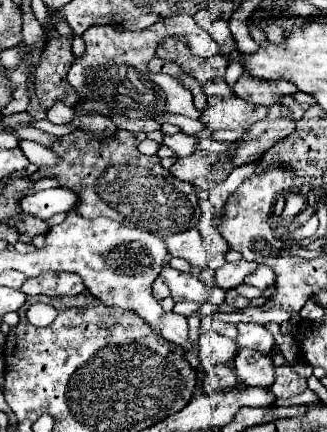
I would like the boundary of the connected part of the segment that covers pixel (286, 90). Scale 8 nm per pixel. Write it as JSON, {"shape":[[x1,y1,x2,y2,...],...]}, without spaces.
{"shape":[[243,73,237,83,231,87,233,93,249,103,261,103,261,105,273,105,279,103,281,95,291,95,297,91,295,85,279,79,279,83,267,83,261,79,251,79,251,75]]}

